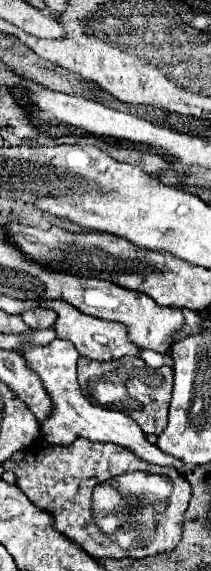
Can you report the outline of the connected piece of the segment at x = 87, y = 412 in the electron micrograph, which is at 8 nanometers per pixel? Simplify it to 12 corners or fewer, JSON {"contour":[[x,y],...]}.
{"contour":[[71,342],[25,344],[51,414],[41,438],[63,446],[111,442],[145,462],[187,468],[147,440],[127,414],[83,396]]}

